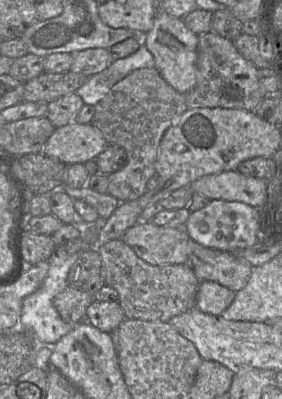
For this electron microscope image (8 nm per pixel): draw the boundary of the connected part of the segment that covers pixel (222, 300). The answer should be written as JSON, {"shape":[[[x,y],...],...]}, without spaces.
{"shape":[[[201,281],[196,296],[195,308],[214,316],[220,316],[235,298],[235,292],[213,281]]]}

